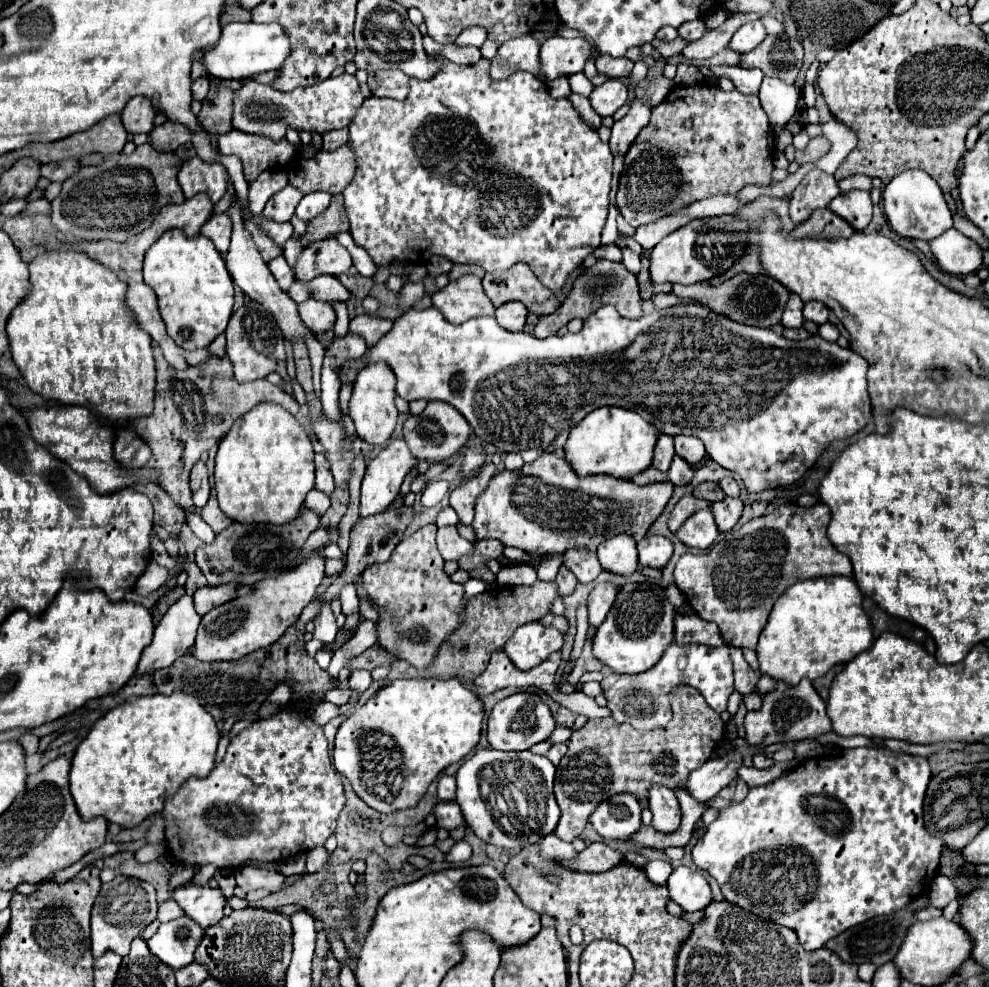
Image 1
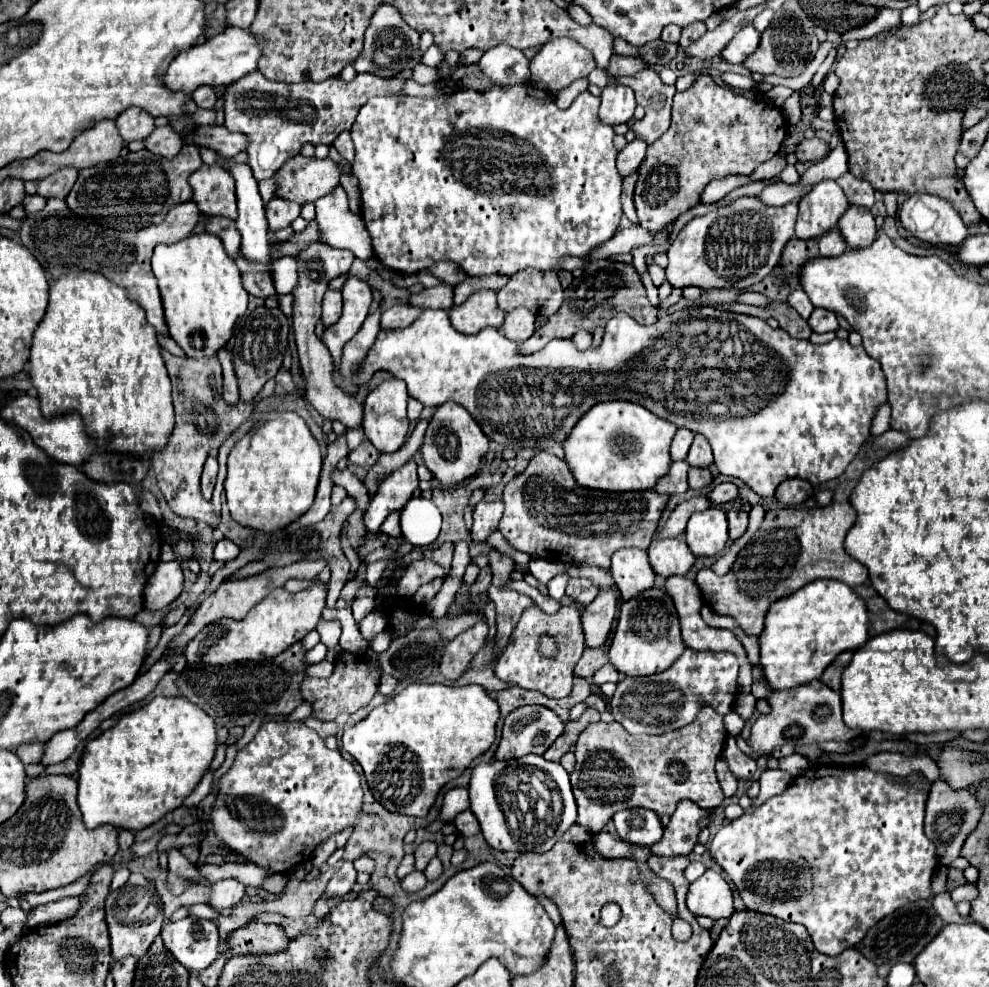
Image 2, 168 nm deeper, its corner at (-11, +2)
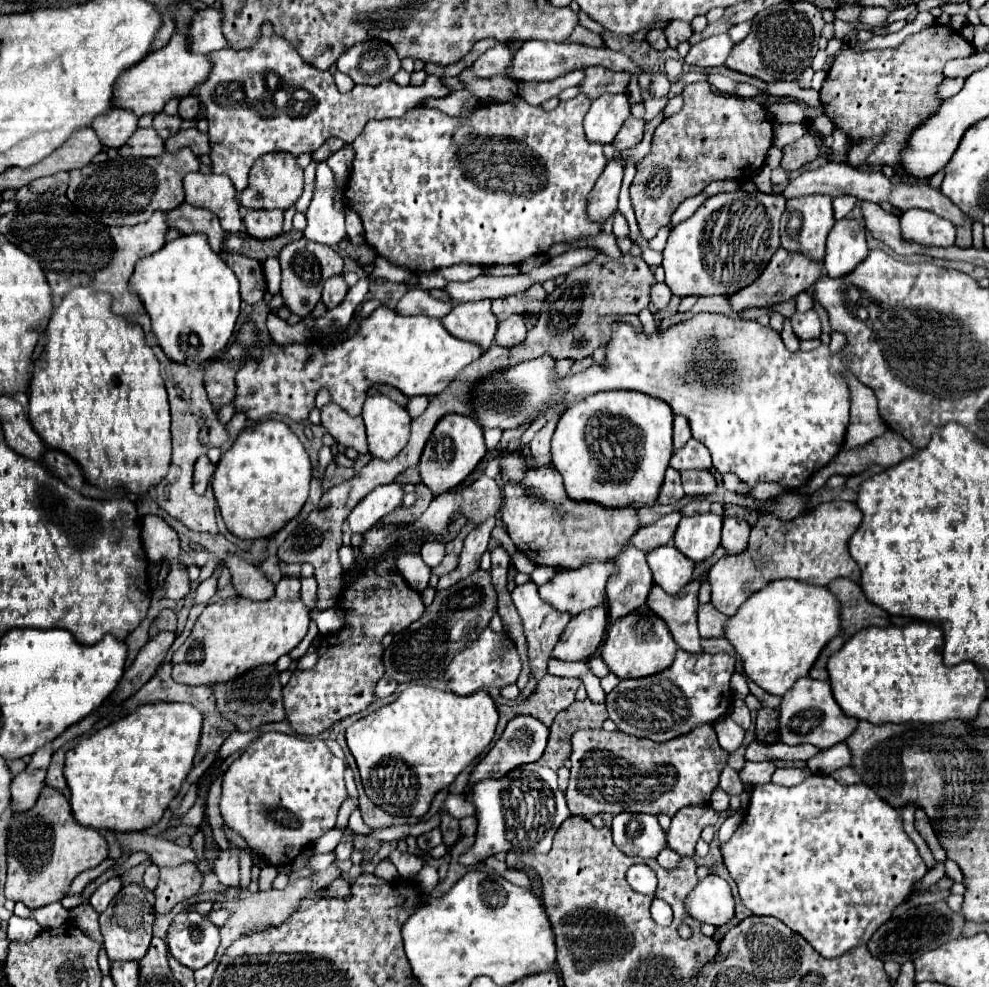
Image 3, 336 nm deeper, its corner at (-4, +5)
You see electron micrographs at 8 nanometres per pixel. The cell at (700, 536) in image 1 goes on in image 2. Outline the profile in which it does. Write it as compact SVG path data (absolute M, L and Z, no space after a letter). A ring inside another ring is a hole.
M710 506L704 512L692 514L684 536L694 556L716 556L728 542L726 512L718 506Z

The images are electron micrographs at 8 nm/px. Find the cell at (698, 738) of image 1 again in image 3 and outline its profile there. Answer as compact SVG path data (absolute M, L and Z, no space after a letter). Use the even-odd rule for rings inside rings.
M711 725L695 727L665 743L653 743L651 739L639 739L623 731L581 729L573 735L571 745L567 805L571 815L585 819L603 813L617 815L621 811L651 815L667 813L673 817L681 807L707 805L729 757L717 743L717 733Z

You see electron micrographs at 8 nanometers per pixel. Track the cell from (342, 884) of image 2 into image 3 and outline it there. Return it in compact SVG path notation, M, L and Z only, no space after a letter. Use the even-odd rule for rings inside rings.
M347 837L335 847L335 853L337 853L337 859L339 861L347 861L349 855L351 855L351 851L353 851L353 841L347 839Z

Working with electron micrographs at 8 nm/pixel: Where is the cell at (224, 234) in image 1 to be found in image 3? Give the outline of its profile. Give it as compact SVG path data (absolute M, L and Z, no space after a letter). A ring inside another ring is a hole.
M181 203L179 207L175 207L167 213L167 221L169 221L171 229L179 229L185 235L187 233L205 233L209 237L211 249L215 253L223 251L225 231L223 231L217 215L213 215L209 209L199 209L189 203Z

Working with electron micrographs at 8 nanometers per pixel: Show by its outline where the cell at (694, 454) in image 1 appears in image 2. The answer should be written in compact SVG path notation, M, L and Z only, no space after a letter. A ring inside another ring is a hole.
M700 434L694 438L686 462L696 468L708 468L712 466L712 448L708 446L706 438L700 438Z

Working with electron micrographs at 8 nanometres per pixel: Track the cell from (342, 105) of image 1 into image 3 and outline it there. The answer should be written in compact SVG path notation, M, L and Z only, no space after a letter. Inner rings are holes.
M271 25L263 27L263 35L259 43L251 51L235 51L231 47L219 49L211 53L213 71L209 79L199 85L193 95L199 97L199 101L205 105L207 119L209 119L209 137L211 137L211 159L213 159L213 173L227 175L235 189L241 193L247 187L249 171L253 163L271 151L287 151L295 157L301 153L313 153L319 149L331 135L343 139L345 143L351 143L365 127L369 119L387 119L387 117L401 117L405 111L409 111L415 105L421 105L425 97L445 97L449 95L449 89L441 85L441 79L435 75L429 75L421 87L401 87L393 79L387 79L385 83L379 83L377 87L369 85L355 85L349 93L339 93L333 75L329 71L319 71L315 67L309 67L293 49L291 45L273 33Z

